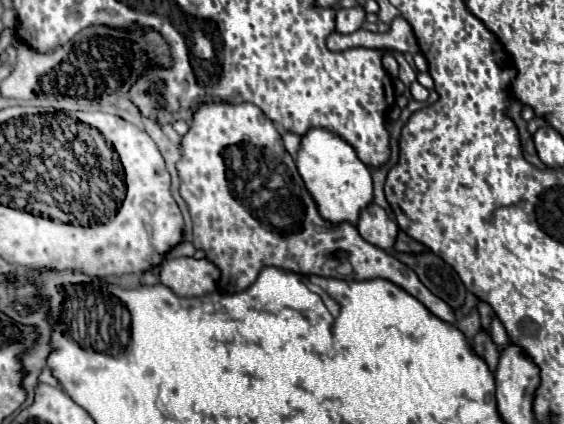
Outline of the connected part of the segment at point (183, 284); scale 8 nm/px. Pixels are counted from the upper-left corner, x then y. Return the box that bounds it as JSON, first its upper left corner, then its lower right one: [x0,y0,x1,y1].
[160,258,220,296]

